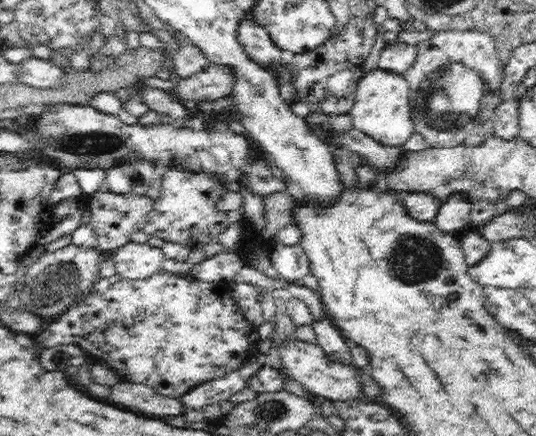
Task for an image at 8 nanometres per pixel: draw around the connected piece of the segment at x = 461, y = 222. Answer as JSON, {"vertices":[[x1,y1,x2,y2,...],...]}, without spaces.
{"vertices":[[459,197,451,198,438,208,431,224,441,234,459,234,461,230,466,230,473,220,473,206]]}

